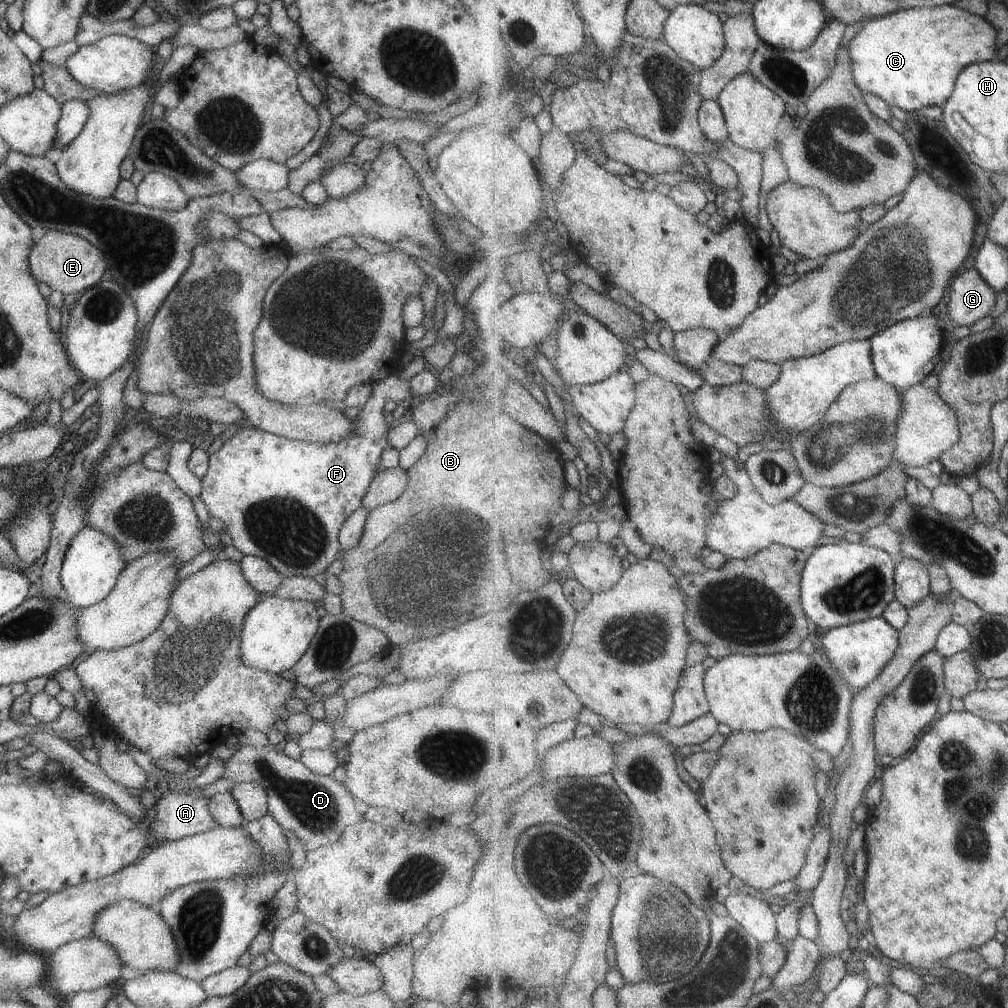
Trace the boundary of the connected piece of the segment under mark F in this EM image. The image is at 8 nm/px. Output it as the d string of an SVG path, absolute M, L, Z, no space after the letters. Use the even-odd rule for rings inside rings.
M396 374L388 378L379 376L372 383L366 403L352 422L351 434L337 442L308 443L299 439L286 439L253 426L238 428L235 434L226 434L217 452L208 455L206 473L200 479L200 499L210 515L219 518L223 530L231 537L231 544L243 555L266 560L284 577L293 575L312 577L326 572L330 564L340 558L338 530L345 519L360 507L372 478L378 474L383 449L388 445L388 427L383 417L387 401L412 401L408 380Z

